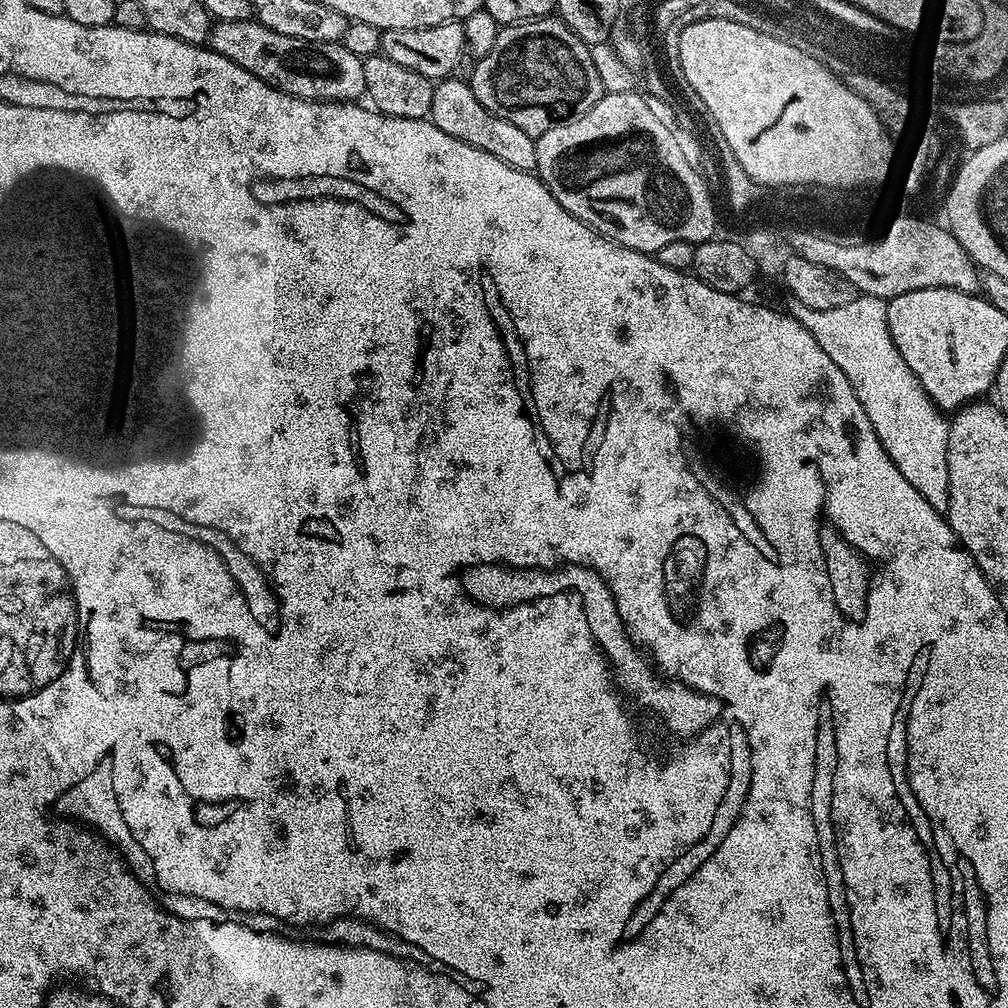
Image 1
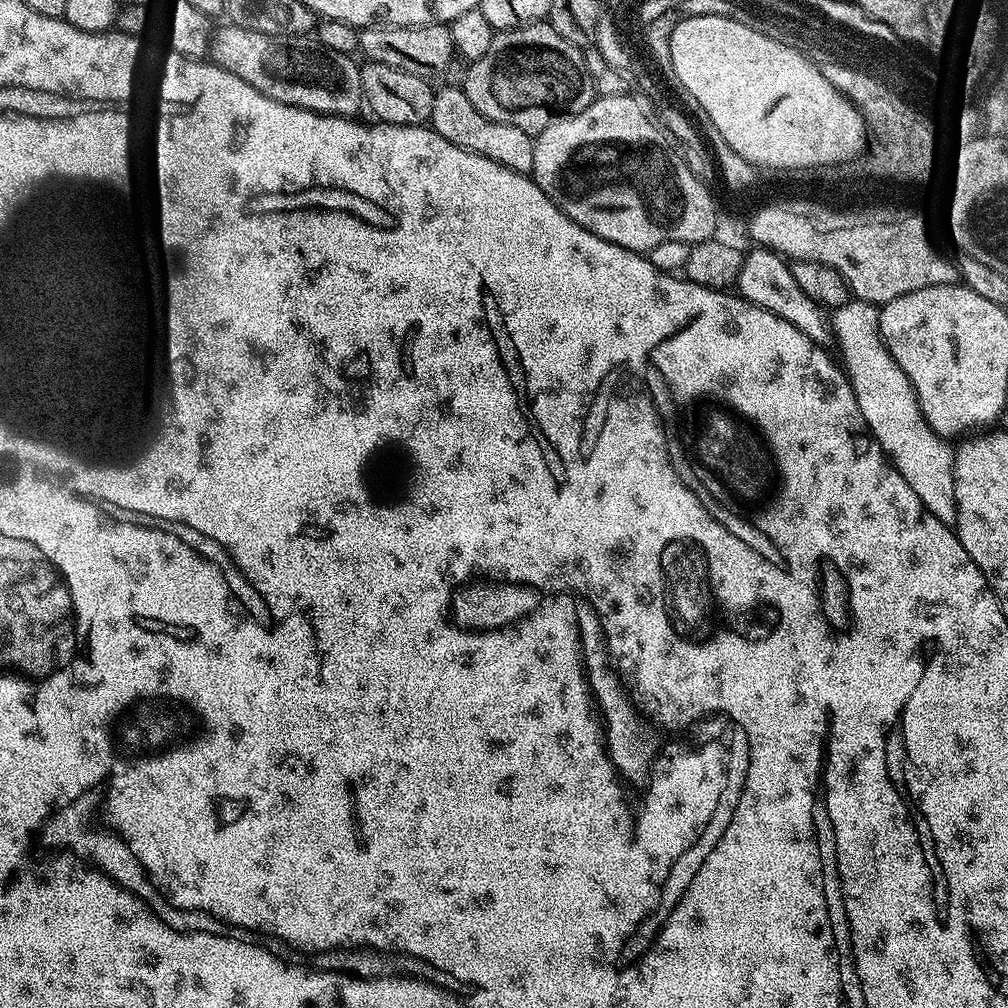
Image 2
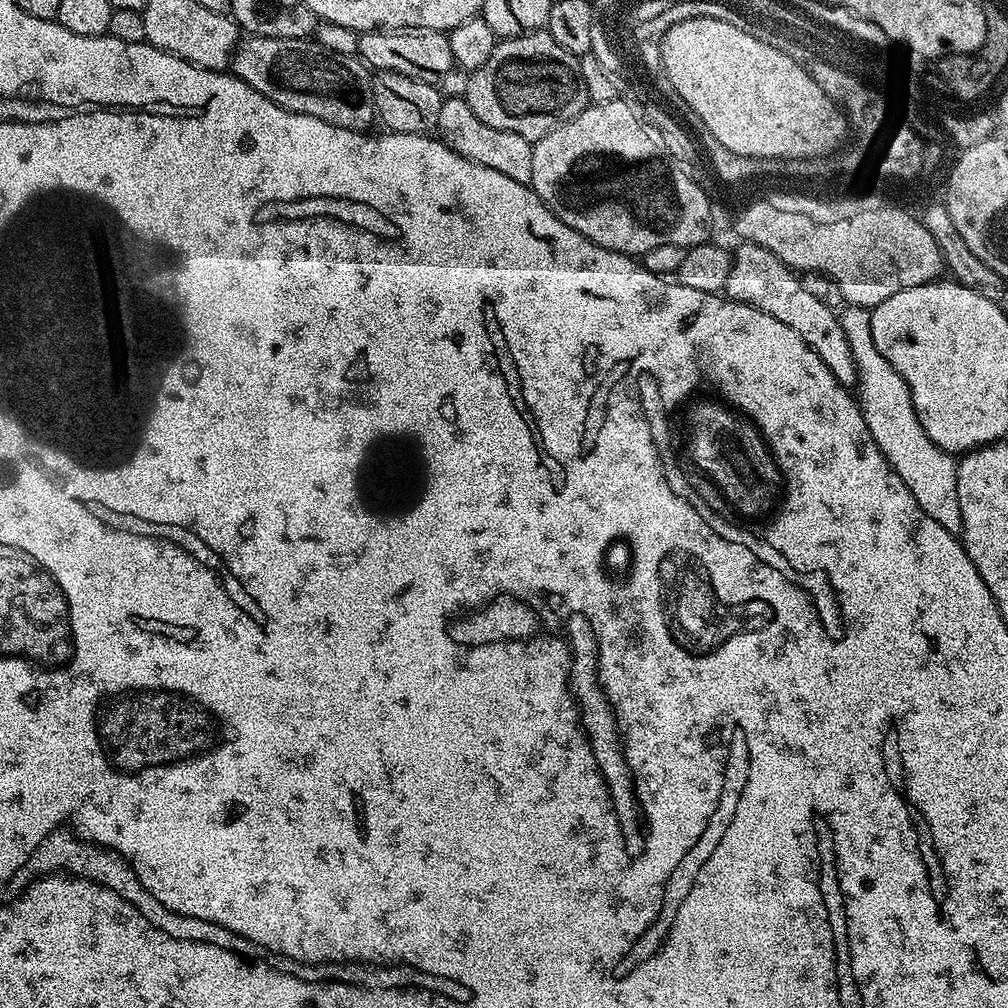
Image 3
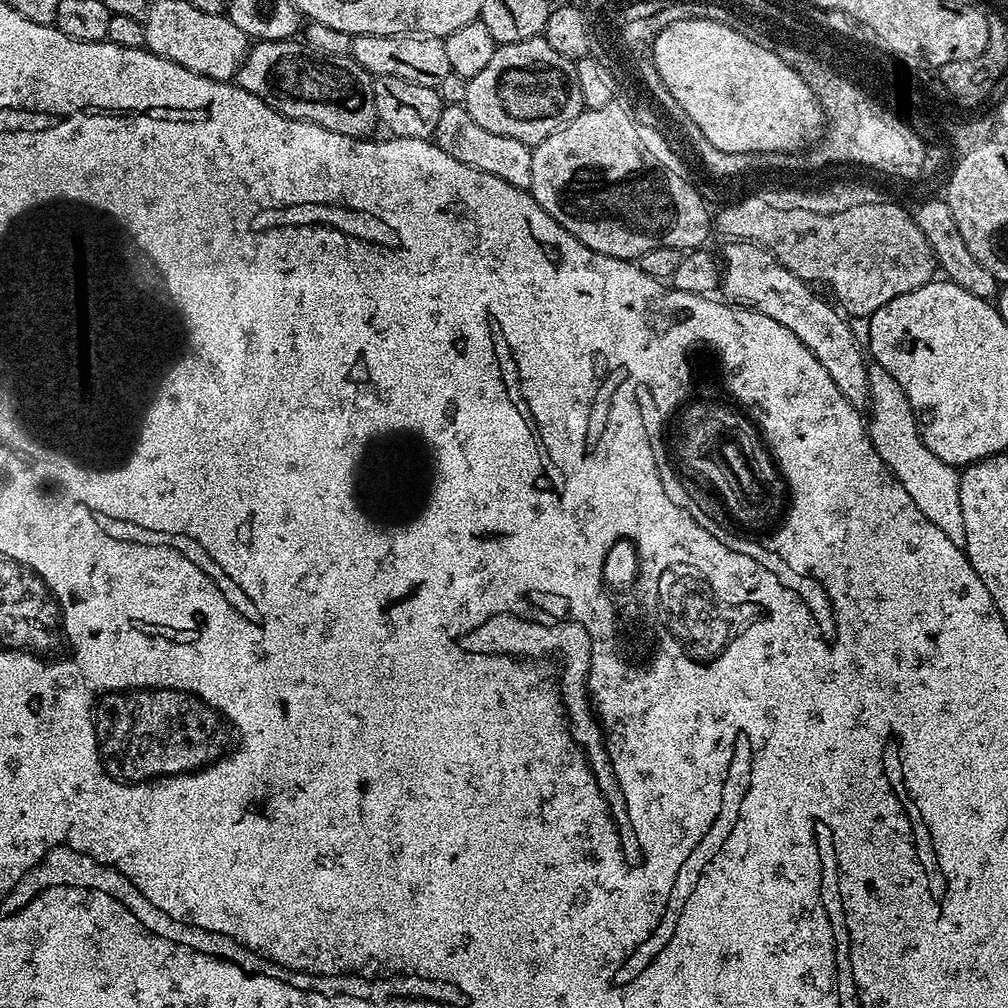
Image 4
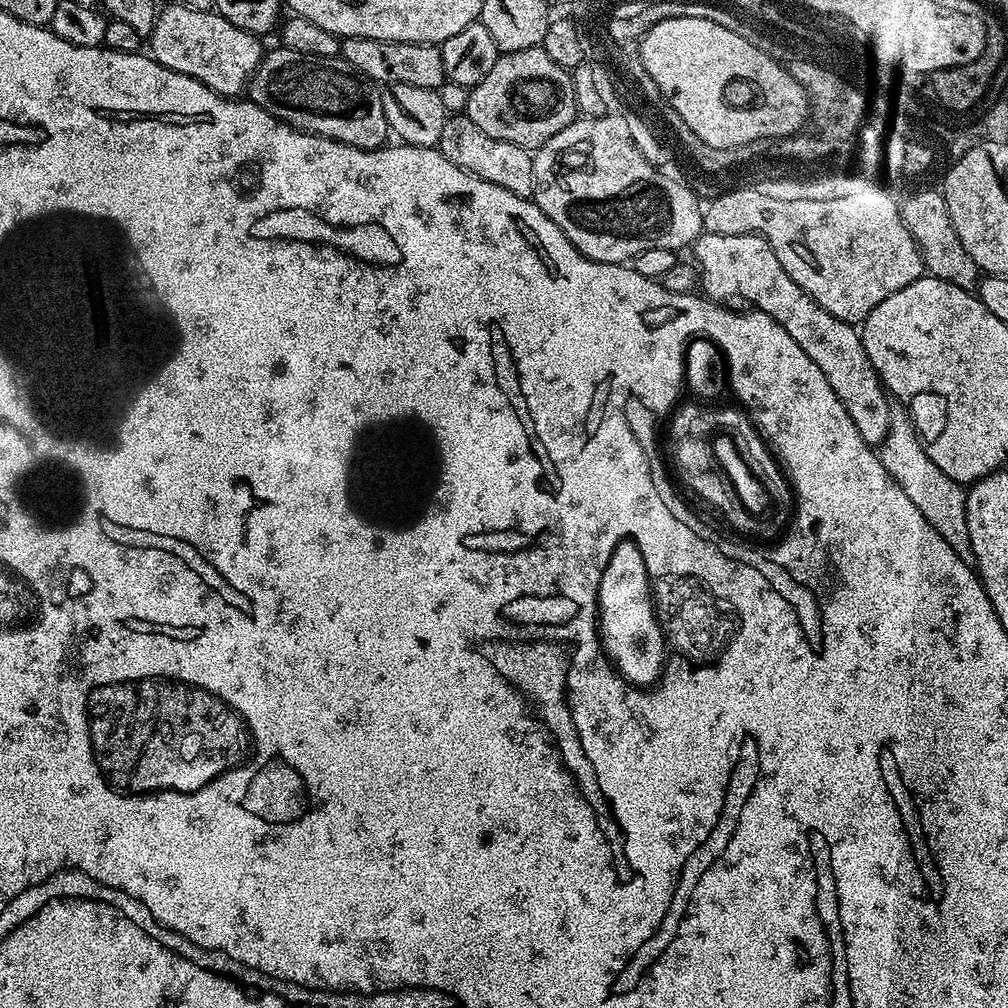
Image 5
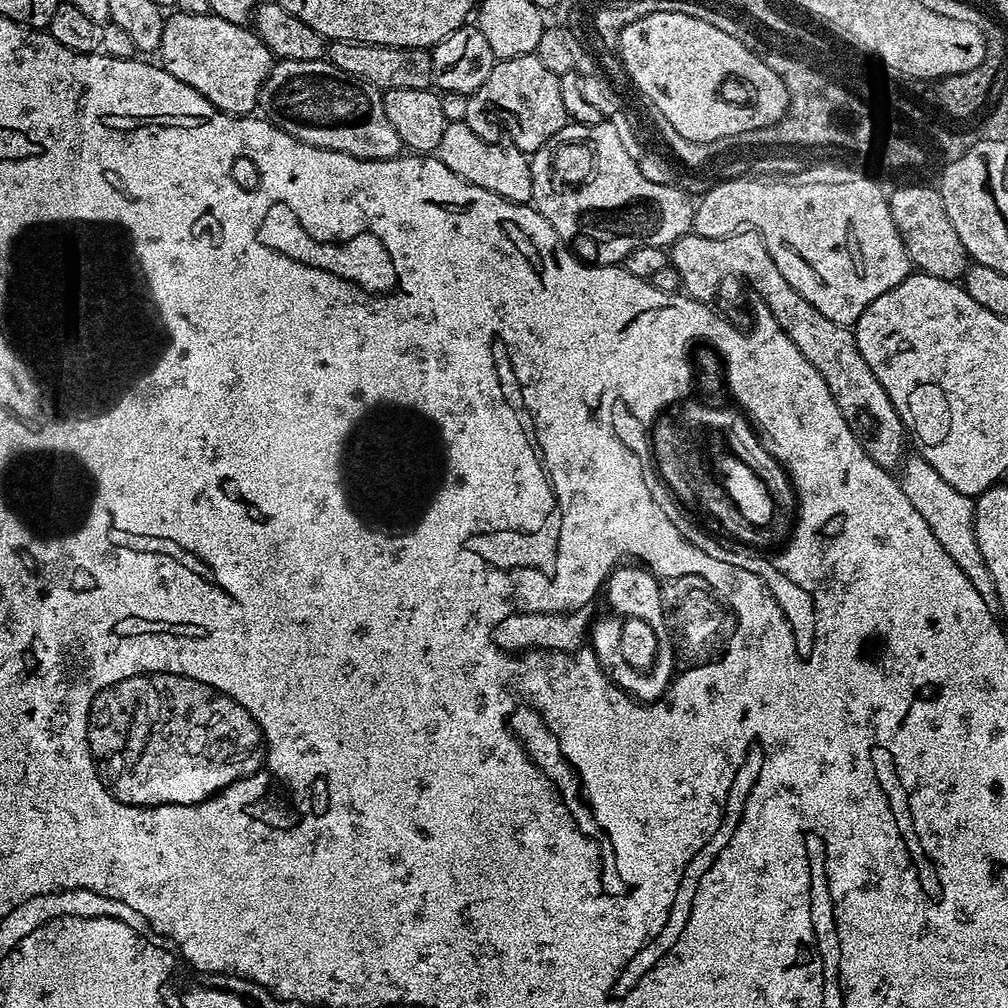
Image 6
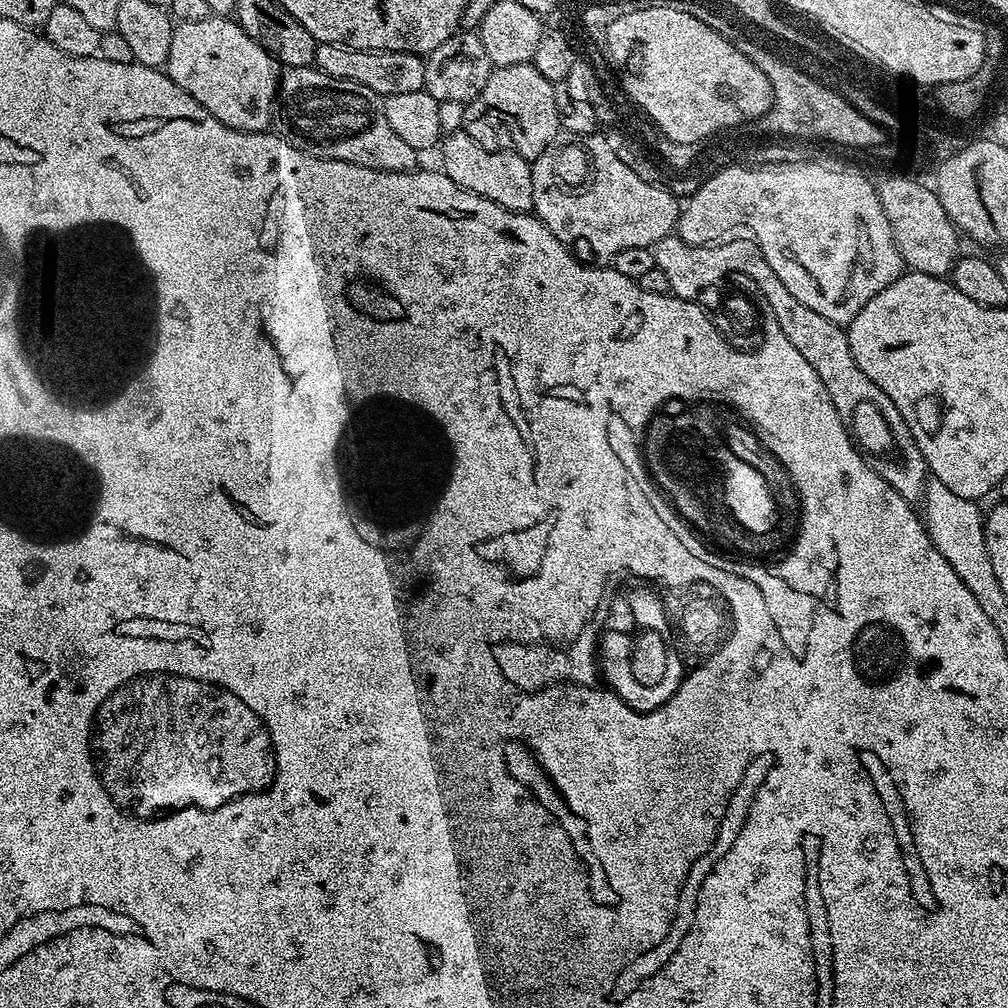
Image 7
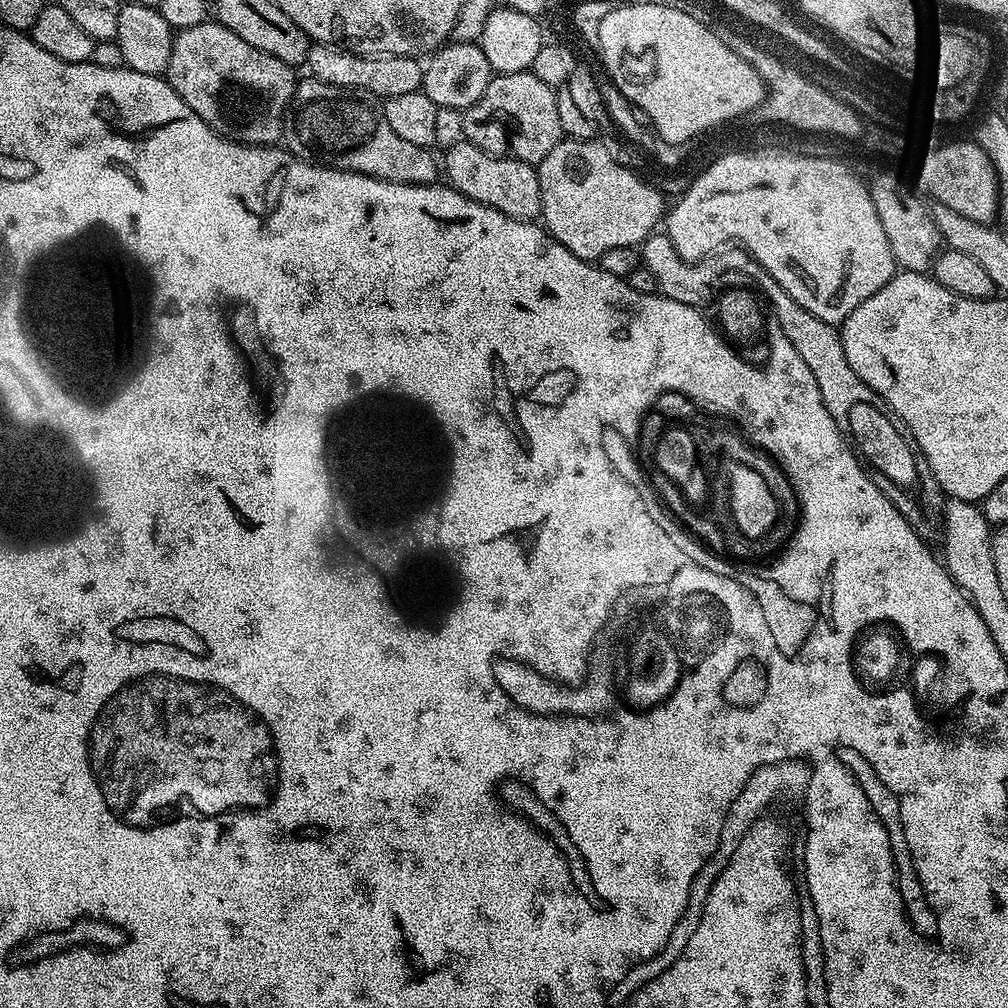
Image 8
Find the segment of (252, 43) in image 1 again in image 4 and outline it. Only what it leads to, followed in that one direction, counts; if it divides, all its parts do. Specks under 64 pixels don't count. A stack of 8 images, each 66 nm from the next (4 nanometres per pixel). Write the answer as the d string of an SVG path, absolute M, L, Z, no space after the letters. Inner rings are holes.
M299 39L255 41L244 55L244 61L240 64L234 80L240 87L262 98L266 106L270 106L286 118L314 122L326 130L334 130L334 134L361 138L371 137L375 133L372 131L378 128L372 89L373 77L368 75L367 70L357 68L356 61L348 56L327 56L315 48L308 47L307 43Z

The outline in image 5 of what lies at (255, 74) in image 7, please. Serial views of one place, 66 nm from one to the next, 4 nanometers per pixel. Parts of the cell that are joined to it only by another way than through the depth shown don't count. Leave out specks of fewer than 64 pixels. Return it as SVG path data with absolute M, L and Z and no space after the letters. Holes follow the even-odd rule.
M183 2L161 7L150 37L150 55L162 66L202 82L220 96L236 98L247 89L262 55L261 41L222 18L215 10L190 9Z

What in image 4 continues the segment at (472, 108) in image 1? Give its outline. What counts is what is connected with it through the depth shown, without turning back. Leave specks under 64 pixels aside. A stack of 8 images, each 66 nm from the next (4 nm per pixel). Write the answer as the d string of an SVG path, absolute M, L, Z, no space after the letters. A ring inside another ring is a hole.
M445 104L438 118L434 143L446 150L450 158L458 158L458 162L466 166L494 174L494 178L502 178L502 182L510 182L510 186L525 190L532 187L532 148L518 142L518 138L506 138L502 134L490 134L490 130L482 130L482 126L478 126L478 122L470 118L463 104Z

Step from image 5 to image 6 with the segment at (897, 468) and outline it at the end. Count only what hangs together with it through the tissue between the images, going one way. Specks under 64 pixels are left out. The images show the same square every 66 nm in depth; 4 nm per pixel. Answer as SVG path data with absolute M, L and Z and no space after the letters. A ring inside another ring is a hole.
M912 454L912 457L905 459L902 464L904 473L899 473L900 489L910 498L914 510L926 518L926 526L934 530L934 538L942 542L942 550L954 558L954 563L966 578L970 578L970 586L982 594L982 602L994 613L1000 611L1000 599L994 586L994 578L990 578L990 566L986 566L986 558L982 558L982 550L978 550L978 538L974 530L974 514L976 505L973 497L962 494L950 486L950 482L942 479L942 474L930 466L930 462L923 460L919 454Z

